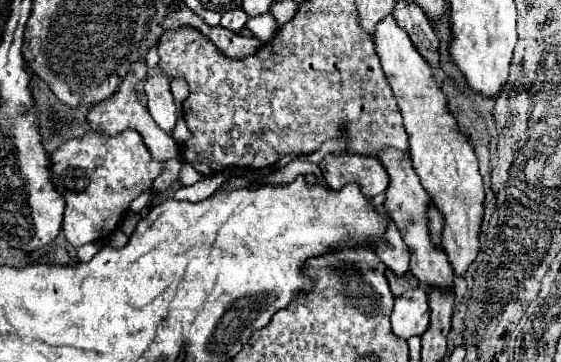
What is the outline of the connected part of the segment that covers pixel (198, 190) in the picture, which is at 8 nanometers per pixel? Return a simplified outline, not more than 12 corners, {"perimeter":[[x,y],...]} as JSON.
{"perimeter":[[203,176],[193,186],[175,192],[175,200],[201,202],[229,176]]}

